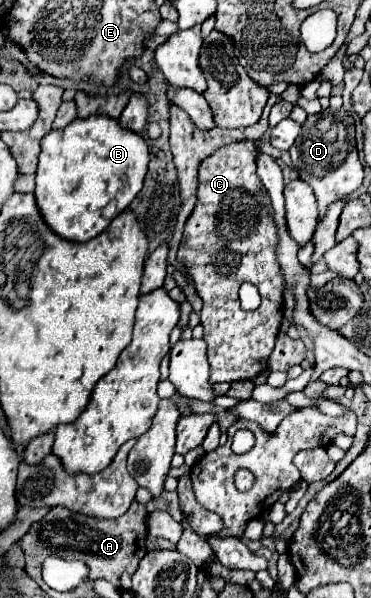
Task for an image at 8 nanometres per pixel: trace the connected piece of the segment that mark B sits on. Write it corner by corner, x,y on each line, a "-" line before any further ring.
93,114
85,120
75,118
67,128
51,130
43,138
39,166
35,172
35,204
39,214
43,216
45,224
49,224
49,228
61,238
67,238
69,242
87,242
99,236
111,224
111,220
133,202
143,186
147,164
147,142
139,134
121,128
119,122
109,116

